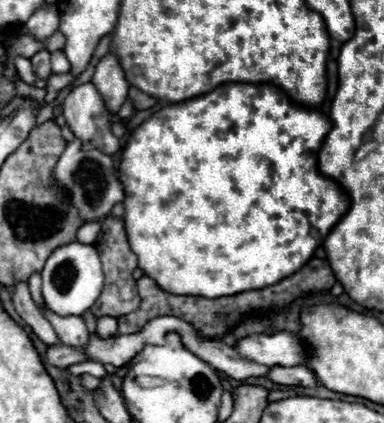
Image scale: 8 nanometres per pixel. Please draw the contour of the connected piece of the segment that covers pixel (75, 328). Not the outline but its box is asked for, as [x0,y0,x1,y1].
[42,305,88,345]

